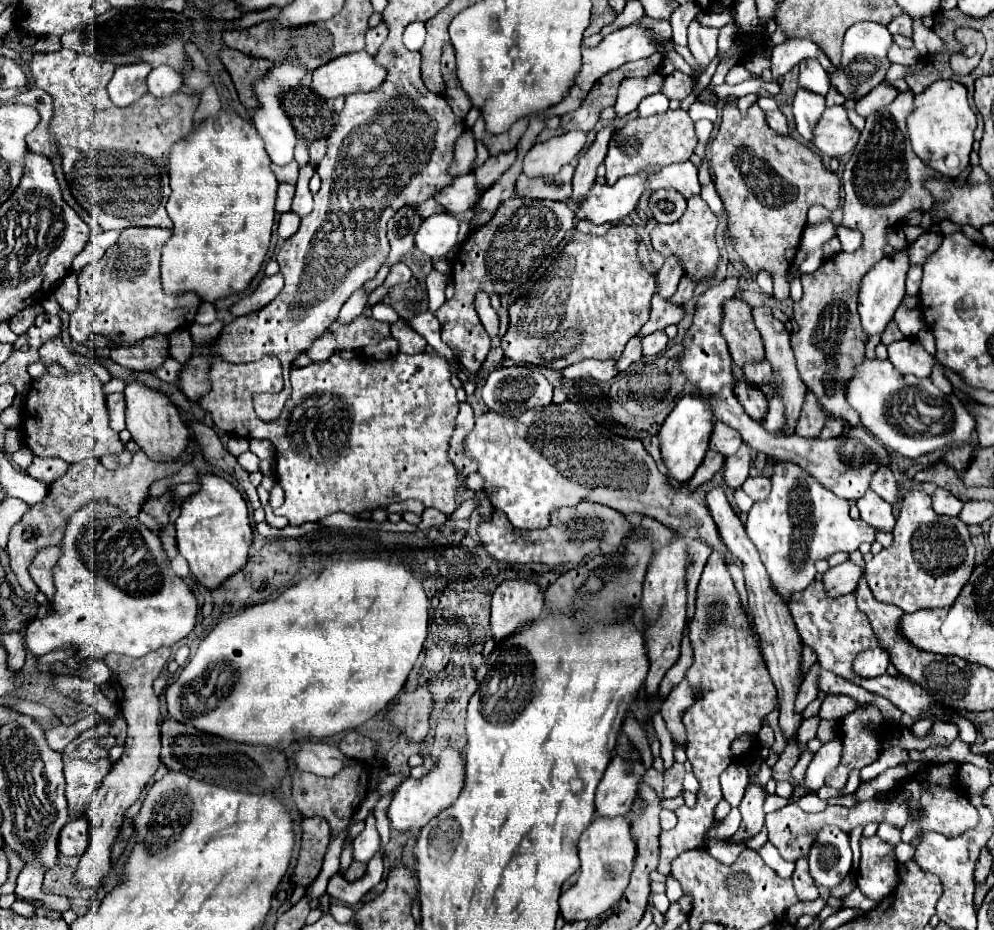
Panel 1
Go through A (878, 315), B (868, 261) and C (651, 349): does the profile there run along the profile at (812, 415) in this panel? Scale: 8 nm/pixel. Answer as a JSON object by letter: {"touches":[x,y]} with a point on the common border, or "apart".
{"A":"apart","B":{"touches":[816,399]},"C":"apart"}

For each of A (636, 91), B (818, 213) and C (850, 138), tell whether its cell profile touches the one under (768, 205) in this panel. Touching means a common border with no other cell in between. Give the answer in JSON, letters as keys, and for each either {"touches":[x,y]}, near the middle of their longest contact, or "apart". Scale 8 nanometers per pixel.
{"A":"apart","B":{"touches":[813,205]},"C":{"touches":[815,149]}}

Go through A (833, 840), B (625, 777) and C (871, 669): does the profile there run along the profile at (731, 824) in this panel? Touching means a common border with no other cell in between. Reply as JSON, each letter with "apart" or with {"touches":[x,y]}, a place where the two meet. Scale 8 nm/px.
{"A":"apart","B":"apart","C":"apart"}

